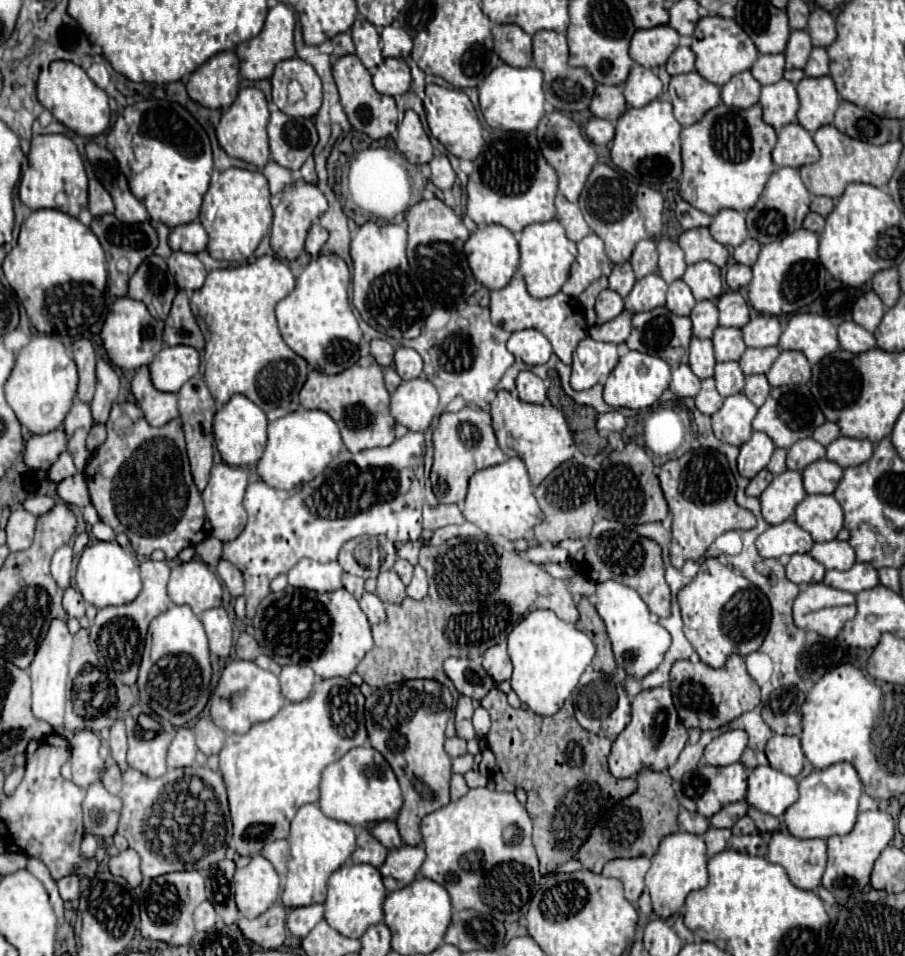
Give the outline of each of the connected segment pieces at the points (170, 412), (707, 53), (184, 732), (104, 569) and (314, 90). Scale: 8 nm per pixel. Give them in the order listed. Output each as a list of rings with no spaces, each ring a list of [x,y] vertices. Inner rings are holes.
[[[143,365],[141,369],[137,369],[137,373],[131,381],[131,391],[133,391],[145,419],[149,421],[149,425],[161,427],[165,423],[169,423],[171,419],[179,417],[179,411],[177,411],[179,397],[175,393],[163,393],[159,389],[155,389],[151,383],[149,367]]]
[[[703,17],[697,23],[691,49],[697,55],[695,63],[697,73],[701,73],[701,77],[705,77],[707,81],[719,87],[725,85],[733,75],[751,69],[759,57],[759,51],[749,39],[749,35],[733,19],[723,19],[723,17]]]
[[[187,727],[177,729],[177,735],[171,741],[169,753],[167,753],[167,765],[169,765],[169,769],[193,765],[195,753],[197,753],[197,745],[195,745],[193,731],[187,729]]]
[[[95,541],[85,547],[75,571],[75,583],[83,599],[97,609],[111,605],[125,605],[133,601],[141,591],[139,561],[133,553],[127,553],[117,541]]]
[[[287,59],[275,67],[271,77],[273,85],[273,103],[291,117],[313,117],[321,107],[321,79],[317,77],[315,69],[305,63],[303,59]],[[289,81],[299,81],[305,91],[303,103],[287,103],[287,85]]]

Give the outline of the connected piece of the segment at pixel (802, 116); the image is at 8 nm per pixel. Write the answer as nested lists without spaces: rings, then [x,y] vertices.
[[[829,75],[817,79],[803,77],[797,83],[797,93],[801,101],[797,119],[809,133],[815,133],[819,127],[833,123],[833,115],[841,103],[841,97]]]

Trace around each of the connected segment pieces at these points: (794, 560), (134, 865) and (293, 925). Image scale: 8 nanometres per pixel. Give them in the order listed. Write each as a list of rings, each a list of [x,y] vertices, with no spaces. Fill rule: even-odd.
[[[809,553],[805,555],[791,555],[791,561],[787,565],[787,577],[801,585],[801,583],[819,583],[823,581],[825,575],[825,567],[815,561]]]
[[[125,849],[119,855],[111,857],[111,861],[109,861],[111,873],[119,875],[119,877],[125,877],[129,881],[129,885],[133,885],[133,887],[141,885],[141,869],[139,869],[139,865],[141,865],[141,859],[133,849]]]
[[[307,905],[289,911],[287,927],[295,937],[305,937],[321,919],[323,919],[323,905]]]

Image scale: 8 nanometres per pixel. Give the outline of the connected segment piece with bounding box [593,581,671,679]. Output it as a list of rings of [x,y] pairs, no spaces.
[[[605,581],[605,583],[597,583],[597,595],[593,603],[597,607],[597,613],[607,625],[607,633],[613,643],[613,655],[619,669],[623,669],[625,675],[633,679],[643,679],[645,675],[655,671],[661,665],[667,649],[671,647],[671,635],[649,613],[649,607],[639,597],[639,593],[627,585]]]

